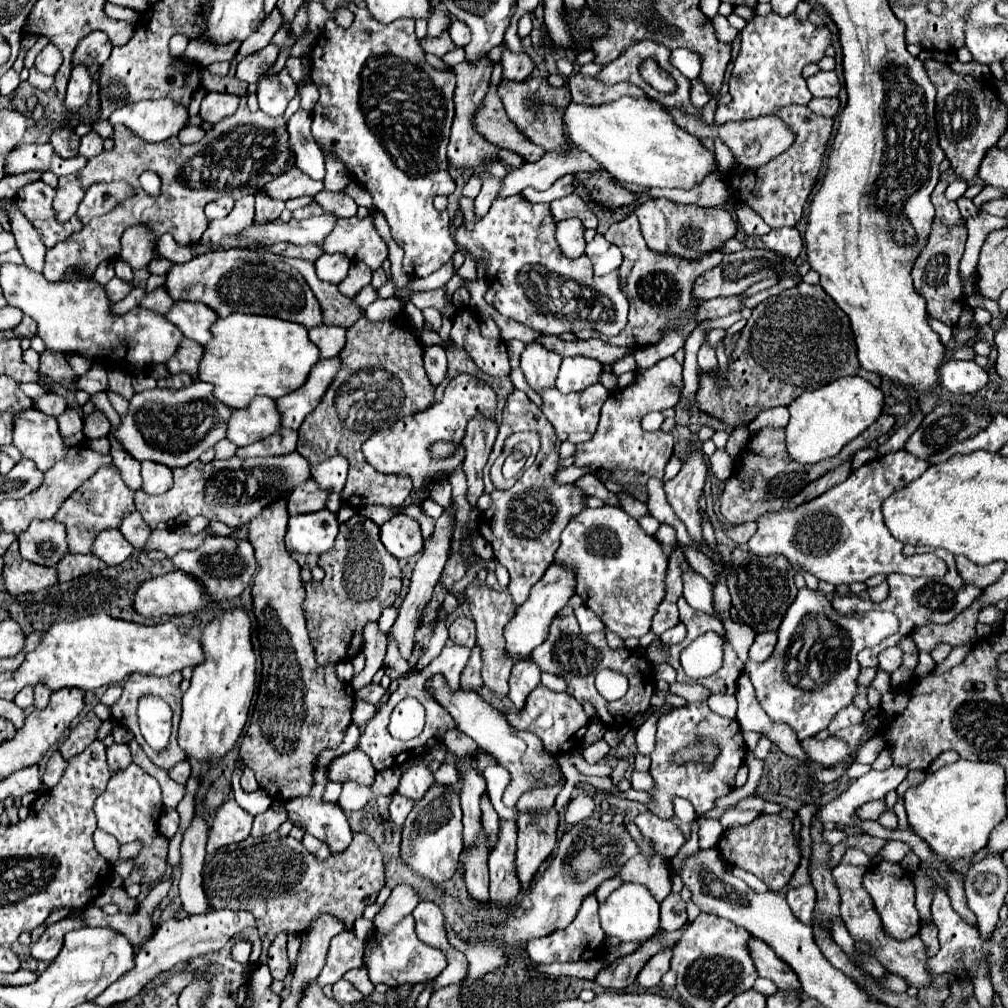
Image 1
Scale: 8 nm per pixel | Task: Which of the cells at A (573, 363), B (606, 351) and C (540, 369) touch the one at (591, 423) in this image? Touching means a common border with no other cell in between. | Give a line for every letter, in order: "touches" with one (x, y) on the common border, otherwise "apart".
A: touches (575, 391)
B: apart
C: touches (546, 388)

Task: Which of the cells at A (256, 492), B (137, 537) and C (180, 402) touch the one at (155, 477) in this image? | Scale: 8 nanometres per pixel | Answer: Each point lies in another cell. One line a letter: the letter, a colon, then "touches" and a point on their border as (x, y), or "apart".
A: touches (163, 491)
B: apart
C: touches (158, 463)

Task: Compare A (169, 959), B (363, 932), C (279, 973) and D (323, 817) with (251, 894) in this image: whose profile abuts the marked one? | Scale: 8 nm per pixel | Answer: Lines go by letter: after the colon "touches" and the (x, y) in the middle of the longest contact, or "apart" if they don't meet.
A: touches (239, 910)
B: touches (354, 920)
C: touches (272, 942)
D: touches (345, 847)

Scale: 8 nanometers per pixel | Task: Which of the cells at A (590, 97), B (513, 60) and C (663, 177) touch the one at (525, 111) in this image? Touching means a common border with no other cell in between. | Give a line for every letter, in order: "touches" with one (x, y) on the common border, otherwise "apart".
A: touches (569, 92)
B: touches (515, 79)
C: touches (563, 113)

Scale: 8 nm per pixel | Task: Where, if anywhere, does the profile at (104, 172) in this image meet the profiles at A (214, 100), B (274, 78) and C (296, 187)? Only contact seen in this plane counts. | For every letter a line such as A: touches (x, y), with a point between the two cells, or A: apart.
A: touches (229, 115)
B: touches (268, 114)
C: touches (276, 176)

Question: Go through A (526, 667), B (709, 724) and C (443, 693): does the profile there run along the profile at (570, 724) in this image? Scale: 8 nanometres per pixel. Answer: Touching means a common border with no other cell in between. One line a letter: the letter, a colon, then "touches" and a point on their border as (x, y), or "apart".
A: touches (526, 699)
B: apart
C: touches (531, 732)

